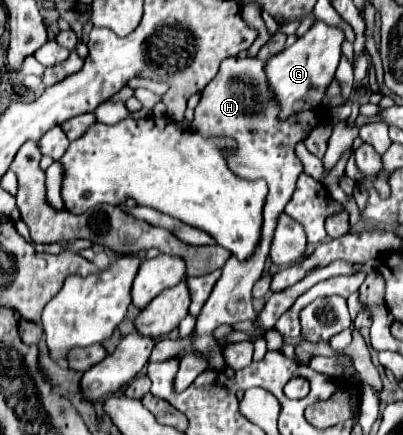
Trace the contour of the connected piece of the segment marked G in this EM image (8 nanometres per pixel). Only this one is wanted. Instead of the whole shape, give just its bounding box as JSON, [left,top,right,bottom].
[265,21,343,121]

